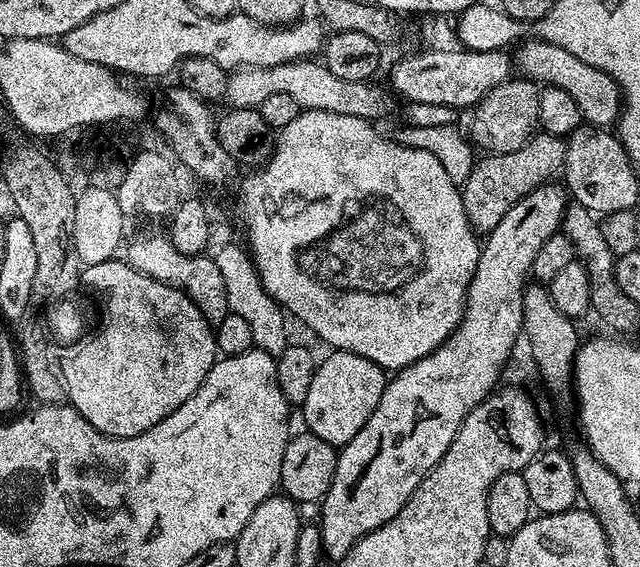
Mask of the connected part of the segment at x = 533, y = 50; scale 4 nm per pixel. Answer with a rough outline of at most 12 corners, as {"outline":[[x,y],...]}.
{"outline":[[524,40],[519,73],[574,96],[587,125],[608,128],[620,85],[558,44]]}

